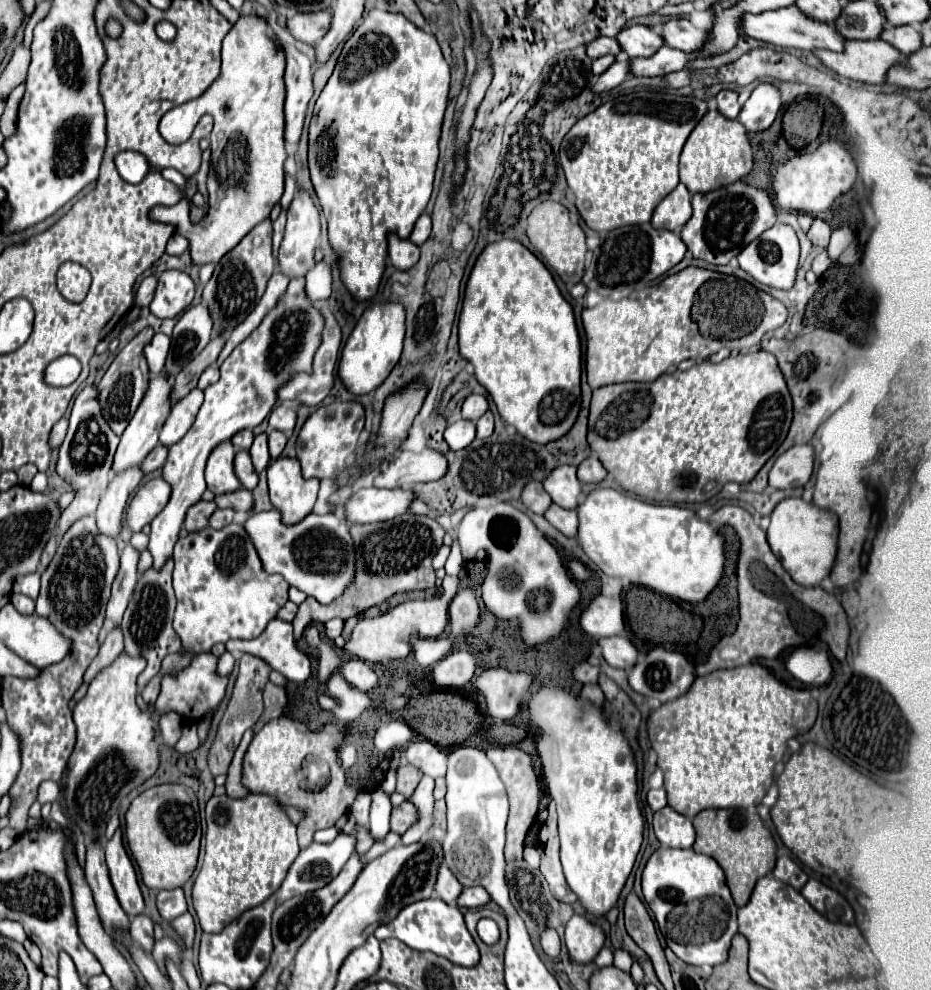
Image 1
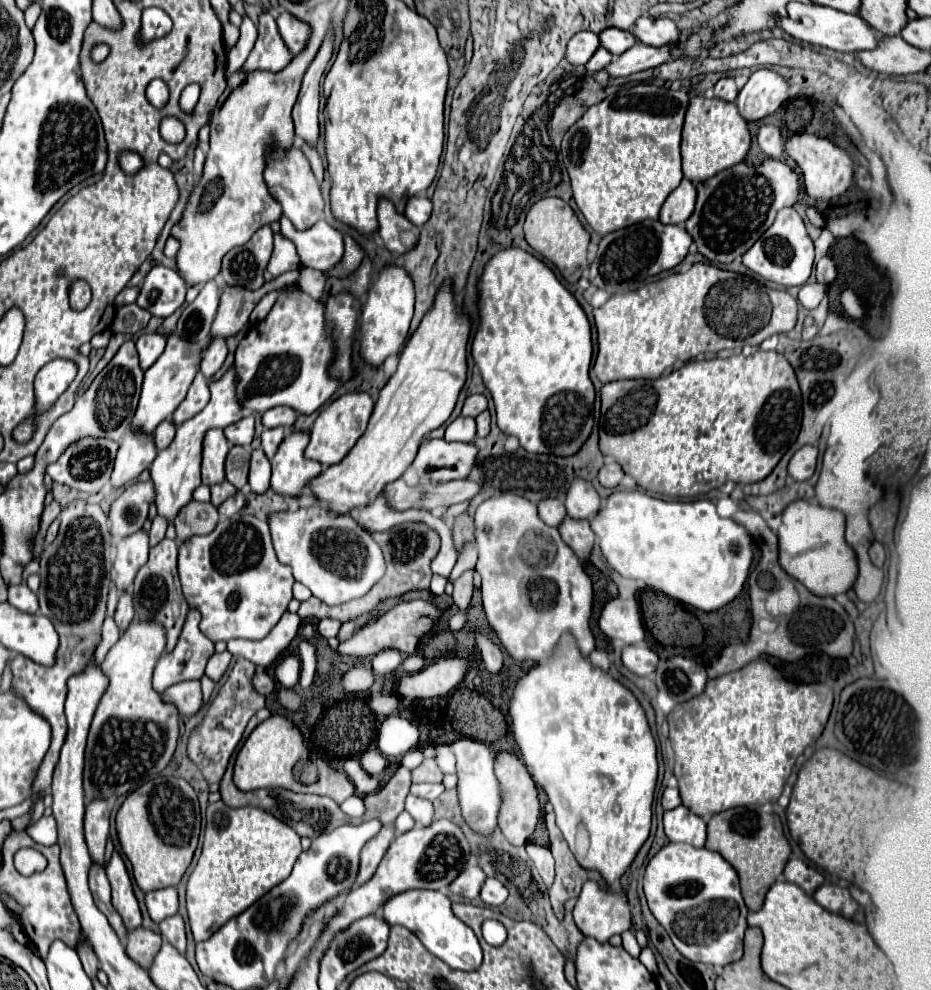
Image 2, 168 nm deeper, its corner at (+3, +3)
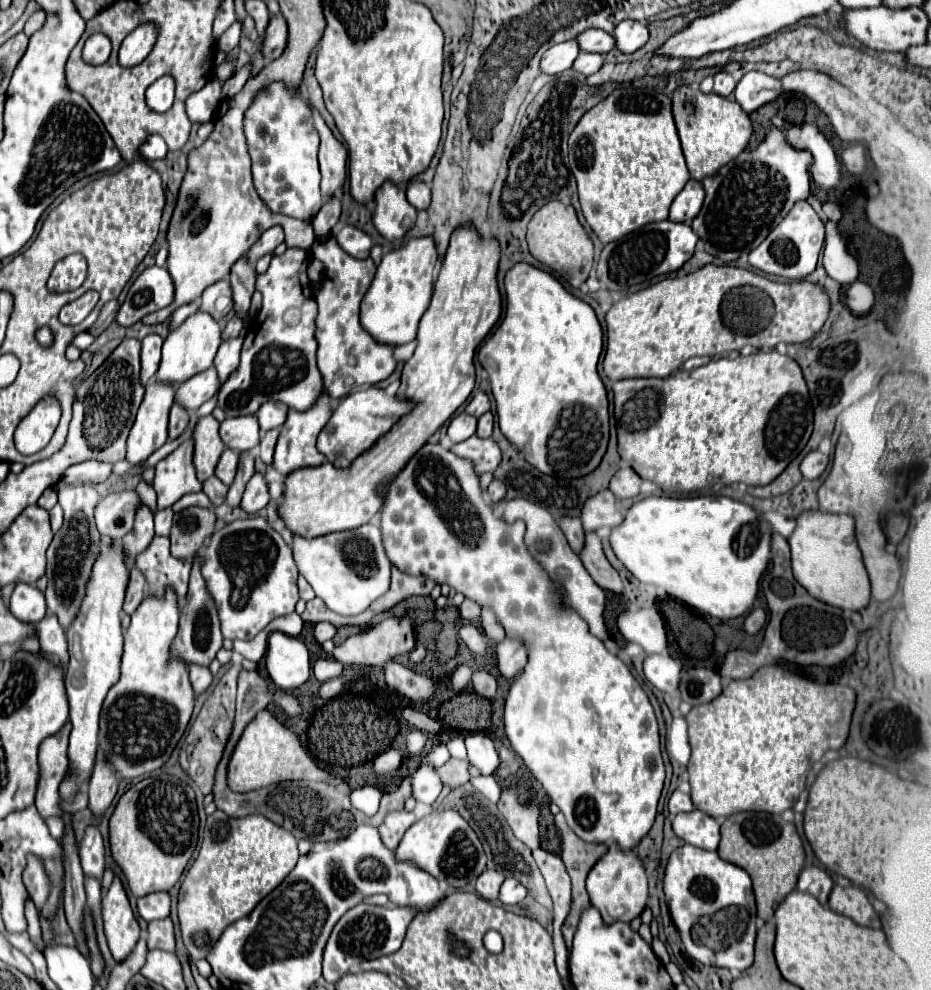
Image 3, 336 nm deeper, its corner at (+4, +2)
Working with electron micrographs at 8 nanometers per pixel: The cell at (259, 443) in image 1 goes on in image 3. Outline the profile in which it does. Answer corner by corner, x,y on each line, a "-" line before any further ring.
255,473
243,493
243,499
241,499
241,509
249,515
261,511
269,501
269,491
267,491
267,483
263,479
261,473

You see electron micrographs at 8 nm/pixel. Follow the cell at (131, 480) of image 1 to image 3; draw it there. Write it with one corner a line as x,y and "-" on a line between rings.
151,381
145,387
145,397
139,407
135,425
127,439
127,461
145,461
167,441
169,409
175,399
175,385

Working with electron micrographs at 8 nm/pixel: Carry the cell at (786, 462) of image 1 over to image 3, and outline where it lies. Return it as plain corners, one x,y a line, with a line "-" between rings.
811,451
801,463
801,473
805,479
817,479
827,469
827,463
829,463
829,455
821,451

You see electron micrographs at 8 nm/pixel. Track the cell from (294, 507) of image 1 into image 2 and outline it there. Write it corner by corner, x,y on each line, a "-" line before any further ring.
296,432
282,440
276,456
272,458
272,478
270,490
280,496
300,496
306,484
314,480
322,466
318,462
304,458
304,448
308,444
308,434

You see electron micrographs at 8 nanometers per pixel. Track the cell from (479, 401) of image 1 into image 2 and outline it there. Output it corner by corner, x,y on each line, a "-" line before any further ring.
474,394
474,396
468,396
464,406
462,406
462,416
478,416
480,412
484,412
488,408
488,402
482,394

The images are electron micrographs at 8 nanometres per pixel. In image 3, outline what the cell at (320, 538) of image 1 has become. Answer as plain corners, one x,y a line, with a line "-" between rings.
367,523
359,529
329,533
315,539
293,537
291,547
299,573
311,583
317,597
321,597
325,605
339,615
359,615
377,597
389,591
391,565
385,557
377,523

